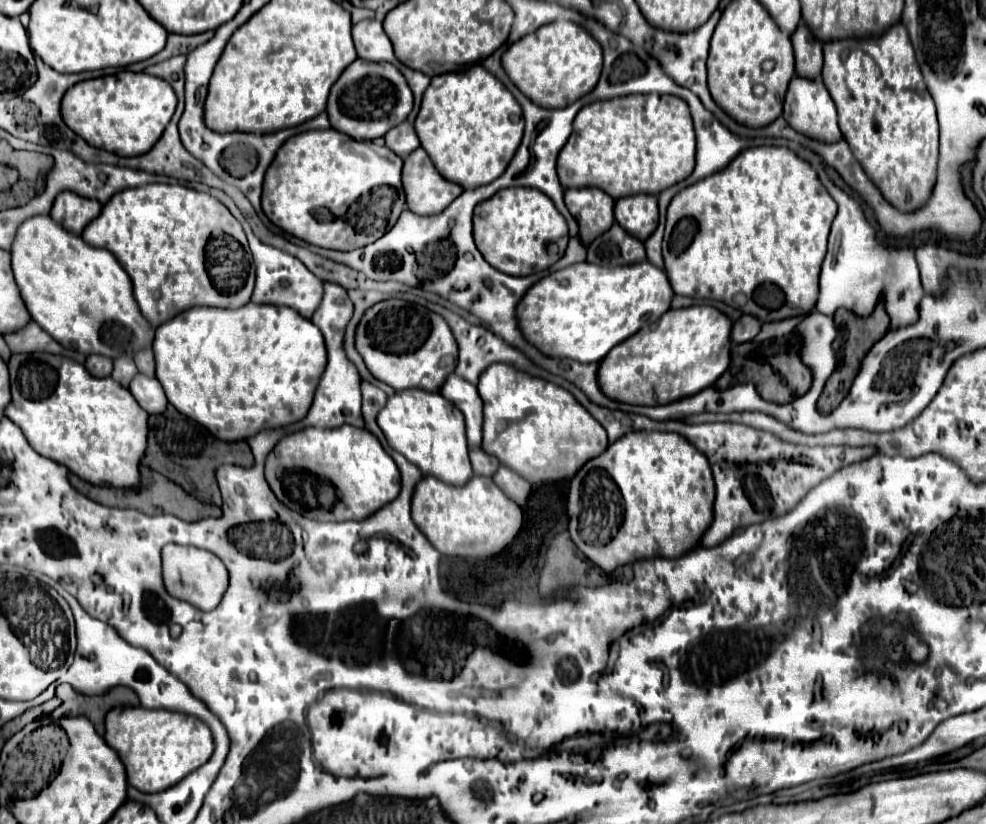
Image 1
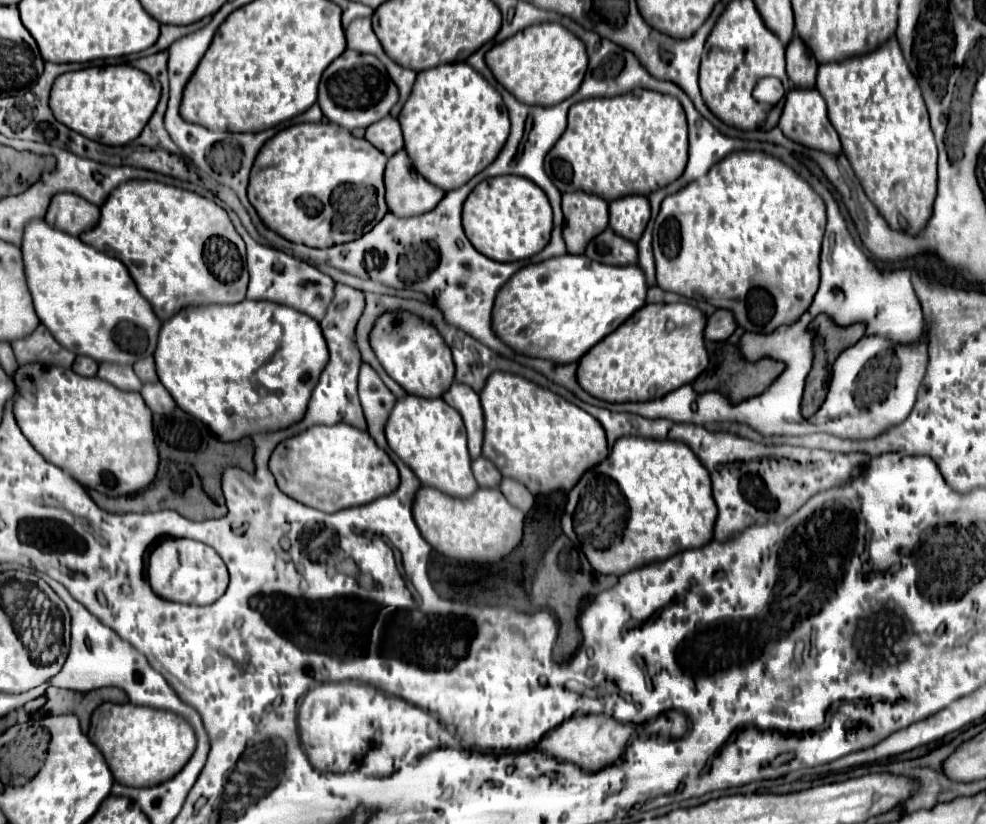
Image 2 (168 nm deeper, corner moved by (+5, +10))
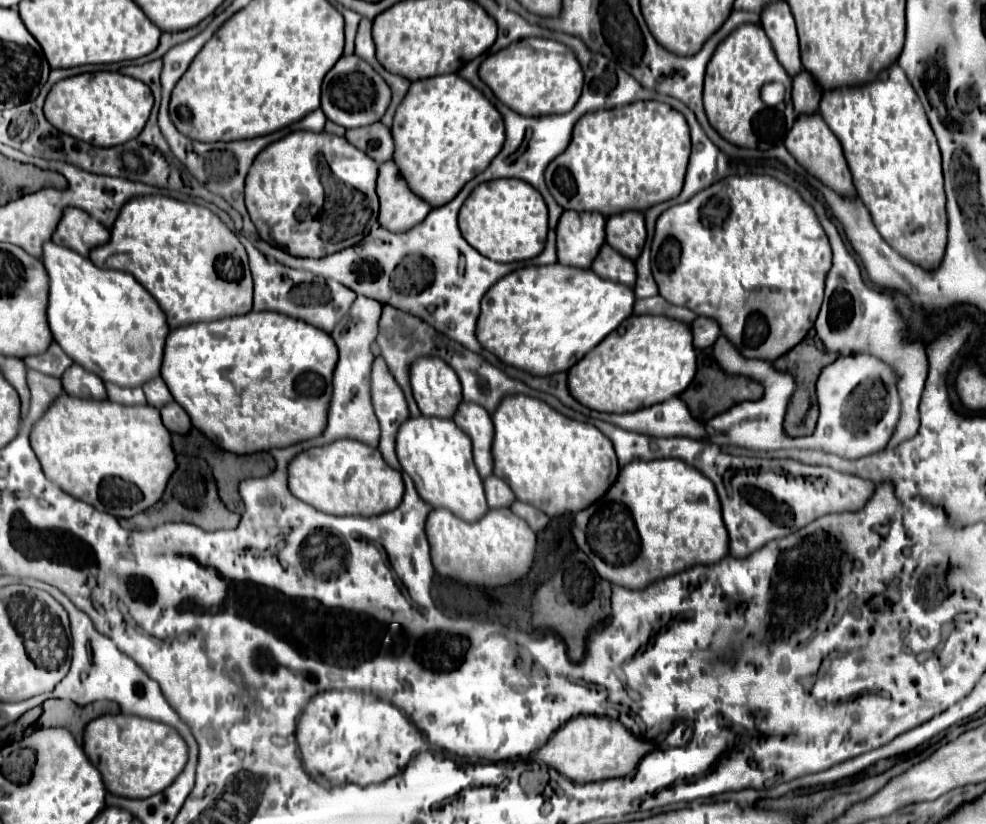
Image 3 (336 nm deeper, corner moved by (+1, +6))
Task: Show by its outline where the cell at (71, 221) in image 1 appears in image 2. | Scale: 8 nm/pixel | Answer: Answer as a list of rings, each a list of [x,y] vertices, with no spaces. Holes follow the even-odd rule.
[[[56,193],[46,213],[48,225],[54,225],[56,229],[64,229],[64,233],[70,233],[76,237],[82,231],[94,227],[98,217],[100,217],[98,205],[72,193]]]

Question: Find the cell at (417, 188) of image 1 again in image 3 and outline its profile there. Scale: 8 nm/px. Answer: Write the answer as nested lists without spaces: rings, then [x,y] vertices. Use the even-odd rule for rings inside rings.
[[[386,161],[378,169],[376,193],[380,199],[380,225],[388,231],[408,231],[430,211],[430,205],[414,195],[406,181],[400,177],[394,161]]]

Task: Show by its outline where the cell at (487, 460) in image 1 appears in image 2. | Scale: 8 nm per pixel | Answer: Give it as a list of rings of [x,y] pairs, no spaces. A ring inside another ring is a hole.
[[[478,457],[472,461],[472,473],[474,473],[478,485],[484,485],[484,487],[498,487],[498,483],[502,479],[500,471],[486,457]]]

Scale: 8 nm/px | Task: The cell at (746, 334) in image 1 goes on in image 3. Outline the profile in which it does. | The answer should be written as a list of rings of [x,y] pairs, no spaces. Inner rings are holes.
[[[696,317],[696,321],[690,323],[690,329],[692,329],[692,343],[696,345],[696,349],[712,347],[714,341],[720,337],[718,323],[708,317]]]

